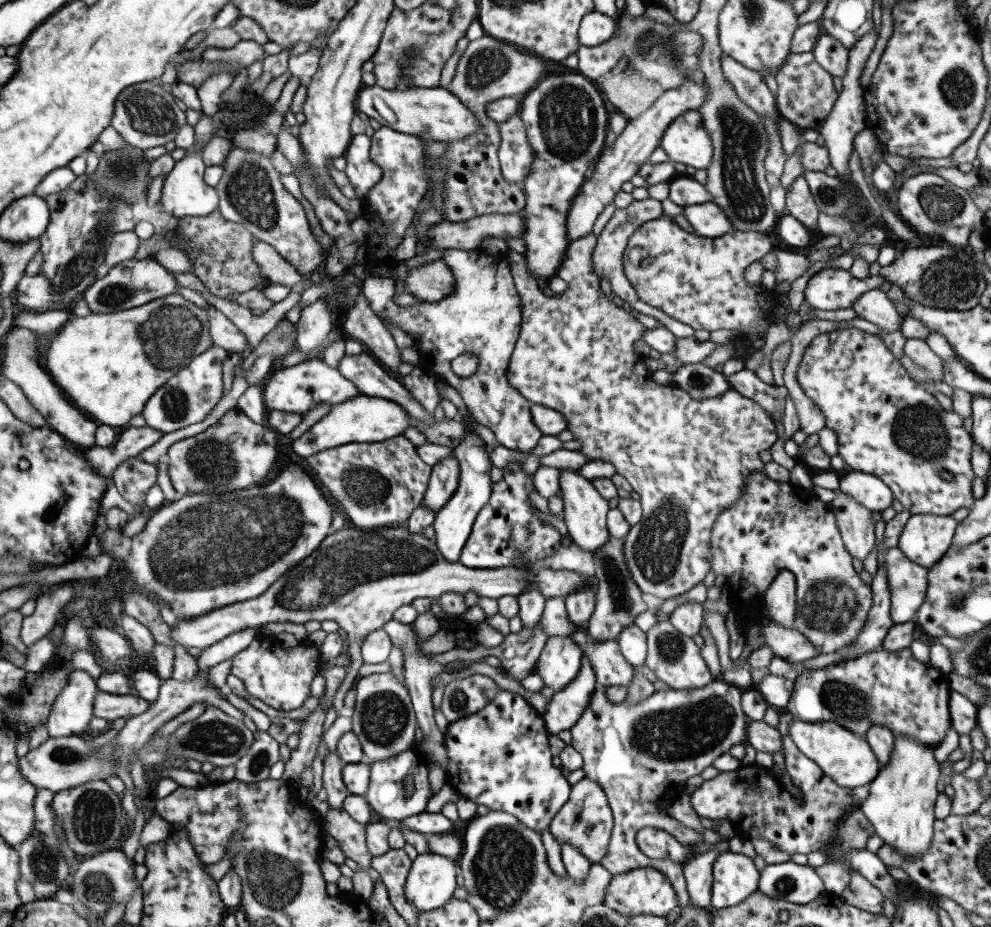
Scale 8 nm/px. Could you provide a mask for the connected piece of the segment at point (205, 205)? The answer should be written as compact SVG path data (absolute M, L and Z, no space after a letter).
M199 140L193 146L195 146L195 150L191 154L175 161L173 168L162 180L159 202L160 212L163 214L175 216L176 218L185 216L201 217L212 214L218 208L218 195L214 187L207 186L203 180L204 168L206 166L201 160L202 150L199 150L199 148L202 149L203 147L199 146Z

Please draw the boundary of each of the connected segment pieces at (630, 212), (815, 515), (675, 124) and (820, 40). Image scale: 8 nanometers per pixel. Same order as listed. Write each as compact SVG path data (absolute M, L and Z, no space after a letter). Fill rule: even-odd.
M648 197L646 200L633 200L627 208L621 210L616 209L611 218L609 218L604 225L601 232L596 236L596 245L591 254L591 265L593 265L593 271L595 271L597 278L600 280L605 277L610 284L613 294L621 298L626 306L629 305L630 308L633 308L637 312L652 316L659 322L659 324L661 324L661 326L670 330L675 338L689 338L689 336L693 336L695 329L682 322L677 322L677 320L673 320L673 318L669 318L669 316L664 312L661 312L659 308L641 302L623 274L621 258L623 258L623 250L626 248L627 238L629 238L629 236L635 232L635 228L639 228L643 222L653 220L662 215L660 204L661 203L657 200Z
M755 472L755 474L751 474L751 476L745 478L745 486L743 486L743 494L741 494L741 498L739 498L735 504L731 504L727 510L724 510L719 516L717 516L717 518L715 518L715 522L713 522L713 526L711 526L711 534L709 534L712 557L710 570L715 573L716 576L723 575L723 577L725 577L724 584L726 584L729 589L730 599L732 601L731 609L734 612L737 612L742 629L749 626L746 625L747 621L752 621L752 623L756 622L758 611L761 609L761 595L764 594L764 591L771 585L771 580L773 580L781 570L787 570L793 574L795 588L794 596L796 614L792 628L796 632L799 632L799 634L803 634L803 636L805 636L805 638L817 648L819 654L836 652L839 648L843 648L843 646L847 646L847 644L851 644L851 642L855 640L855 636L861 631L863 624L866 622L866 617L872 604L872 593L870 592L870 586L863 584L859 579L857 572L853 570L852 557L844 548L839 530L837 530L837 524L835 524L835 516L833 516L833 512L829 510L829 507L830 504L819 500L812 489L803 490L803 488L792 484L791 482L775 482L775 480L767 478L765 472Z
M687 110L670 122L660 137L658 148L672 163L681 162L695 169L707 169L711 161L708 133L701 127L696 110Z
M821 35L816 38L811 54L814 62L831 77L843 77L846 72L848 50L835 38Z

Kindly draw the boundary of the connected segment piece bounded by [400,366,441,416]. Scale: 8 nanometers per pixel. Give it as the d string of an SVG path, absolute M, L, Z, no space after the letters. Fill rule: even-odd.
M413 366L412 370L402 379L405 390L417 400L422 410L432 416L433 410L440 402L439 394L437 394L435 378L427 375L417 366Z

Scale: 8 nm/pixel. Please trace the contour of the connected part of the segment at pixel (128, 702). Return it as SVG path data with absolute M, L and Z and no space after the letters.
M107 692L96 693L93 698L93 716L104 718L106 721L115 720L115 718L131 718L147 710L151 702L143 700L140 697L130 695L107 694Z

